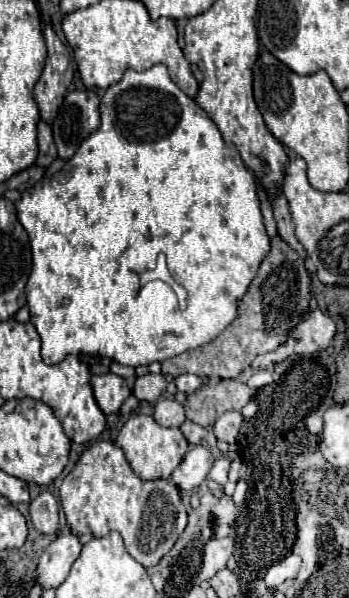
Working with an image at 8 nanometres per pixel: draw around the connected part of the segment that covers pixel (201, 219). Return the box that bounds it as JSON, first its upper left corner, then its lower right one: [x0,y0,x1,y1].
[16,63,270,367]

